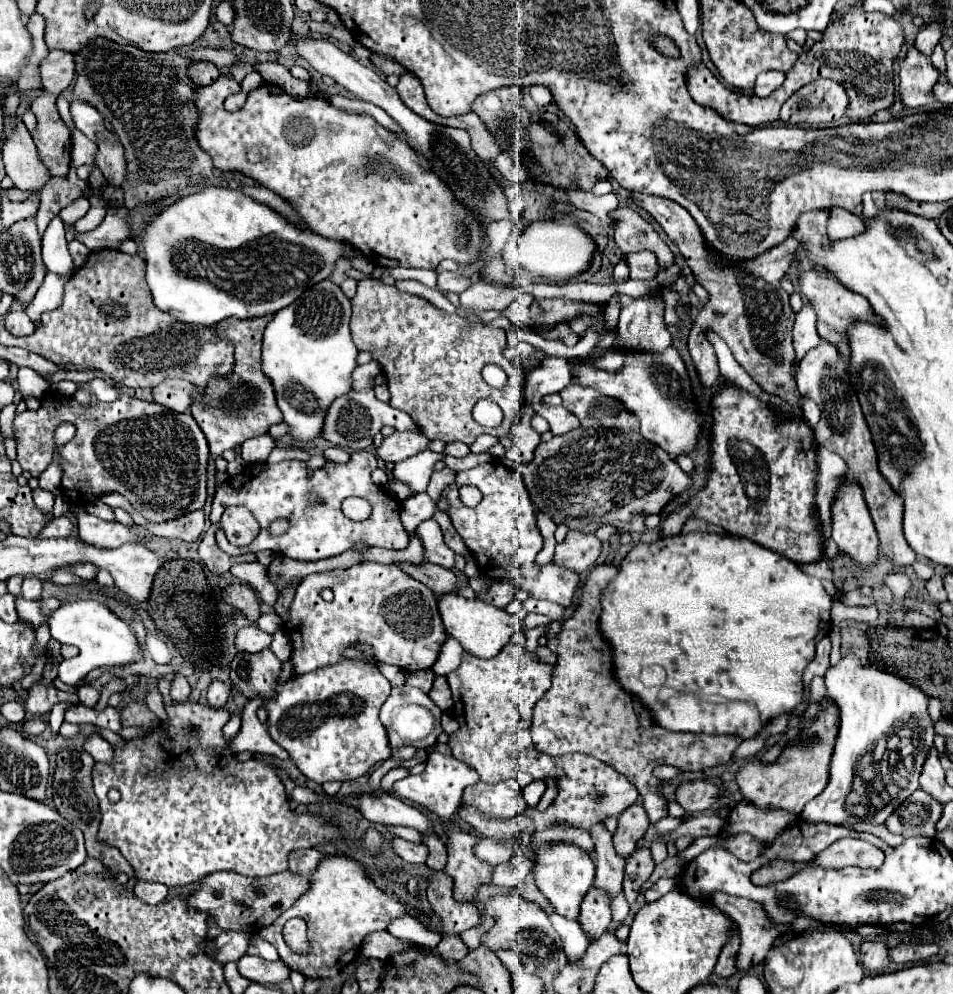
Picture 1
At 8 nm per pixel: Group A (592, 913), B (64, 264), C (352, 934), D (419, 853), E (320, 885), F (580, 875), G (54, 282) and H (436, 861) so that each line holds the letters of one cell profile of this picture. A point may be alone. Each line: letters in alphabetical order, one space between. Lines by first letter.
A
B
C E
D
F
G
H

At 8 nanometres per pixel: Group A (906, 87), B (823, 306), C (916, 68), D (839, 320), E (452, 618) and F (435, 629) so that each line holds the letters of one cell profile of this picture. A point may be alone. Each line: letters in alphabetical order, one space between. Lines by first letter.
A C
B D
E
F

